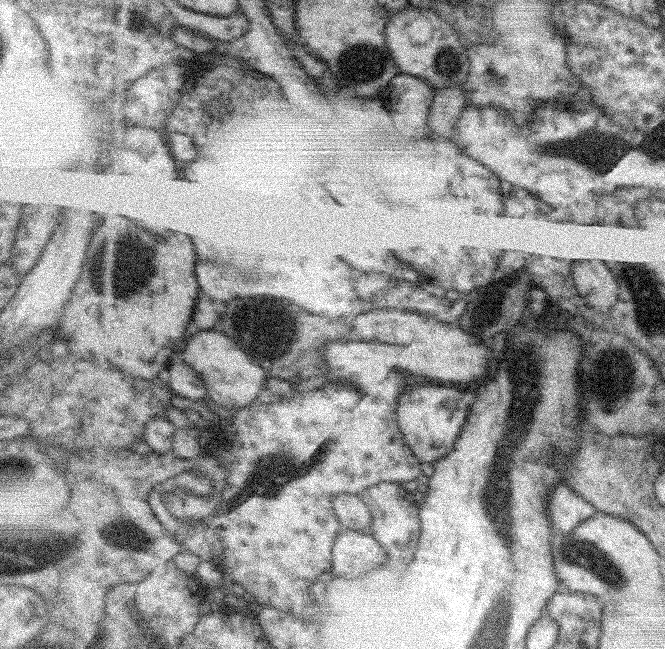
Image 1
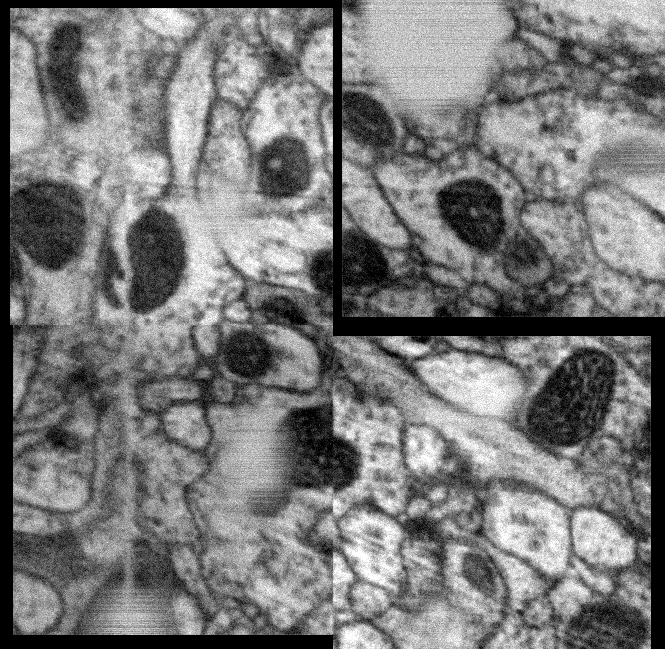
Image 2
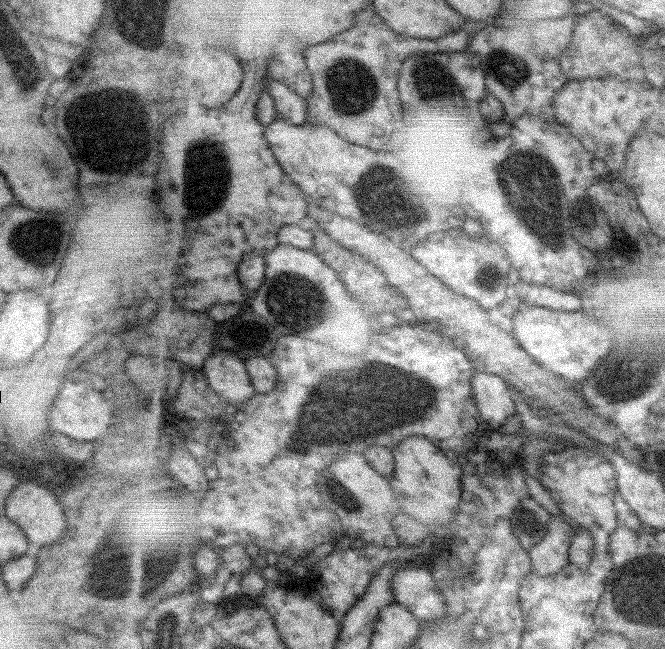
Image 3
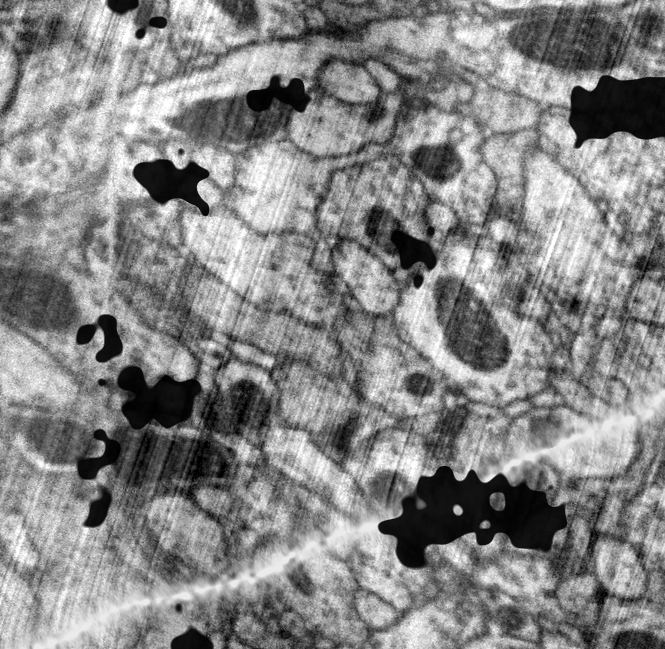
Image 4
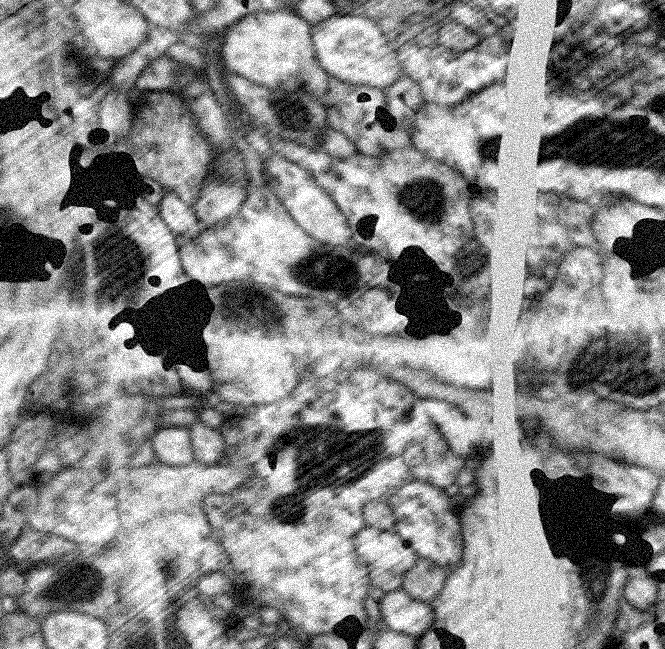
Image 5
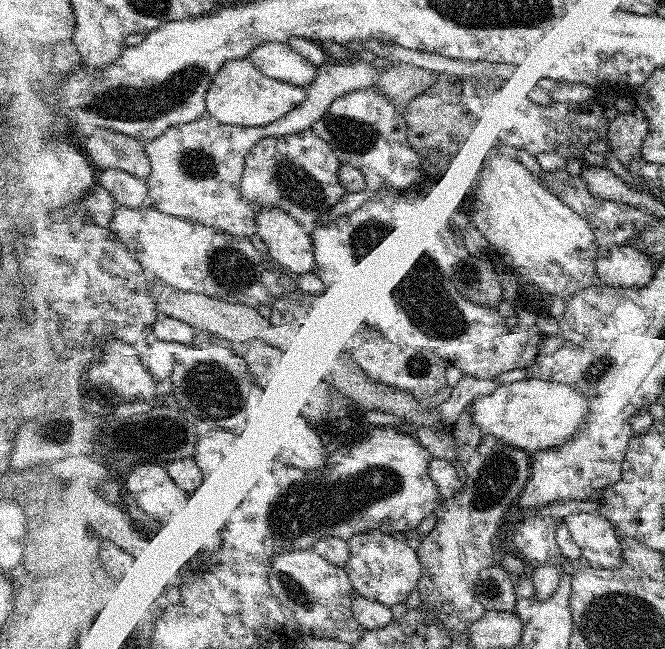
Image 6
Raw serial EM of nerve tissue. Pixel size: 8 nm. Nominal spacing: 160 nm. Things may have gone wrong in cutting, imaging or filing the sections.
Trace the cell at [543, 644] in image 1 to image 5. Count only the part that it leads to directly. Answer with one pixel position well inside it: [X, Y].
[643, 592]

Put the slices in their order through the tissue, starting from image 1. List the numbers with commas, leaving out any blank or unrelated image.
1, 5, 2, 3, 6, 4

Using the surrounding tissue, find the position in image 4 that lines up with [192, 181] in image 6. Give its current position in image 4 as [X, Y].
[271, 204]

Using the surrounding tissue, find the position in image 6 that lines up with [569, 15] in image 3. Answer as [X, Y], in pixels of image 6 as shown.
[405, 76]

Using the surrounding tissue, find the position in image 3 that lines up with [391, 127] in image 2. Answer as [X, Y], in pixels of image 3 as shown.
[458, 85]

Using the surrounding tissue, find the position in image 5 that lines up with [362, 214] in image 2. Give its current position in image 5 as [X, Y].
[317, 220]

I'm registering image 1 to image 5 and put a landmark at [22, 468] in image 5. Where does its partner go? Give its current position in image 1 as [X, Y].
[5, 430]

